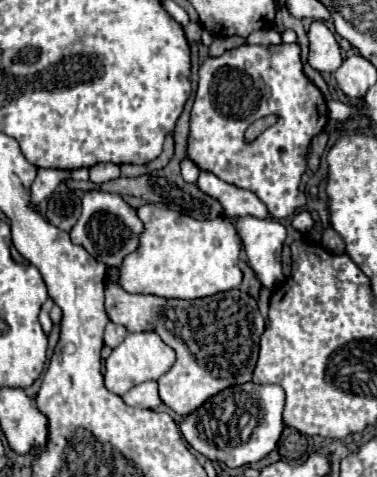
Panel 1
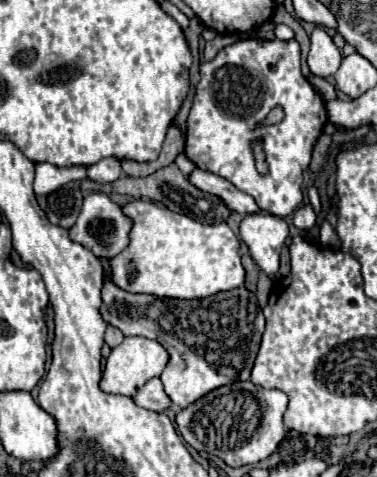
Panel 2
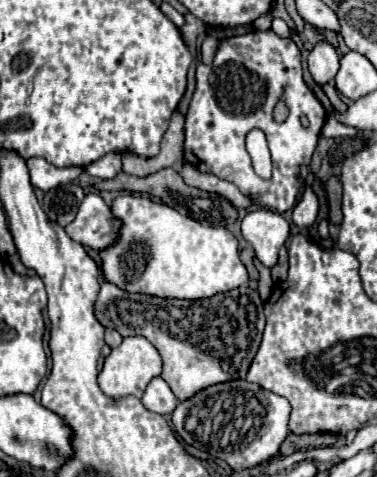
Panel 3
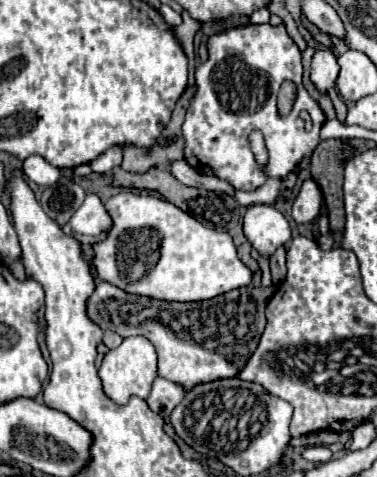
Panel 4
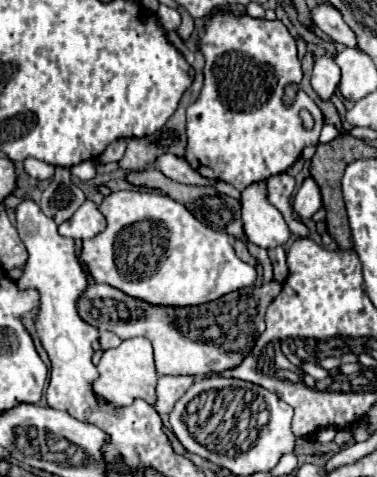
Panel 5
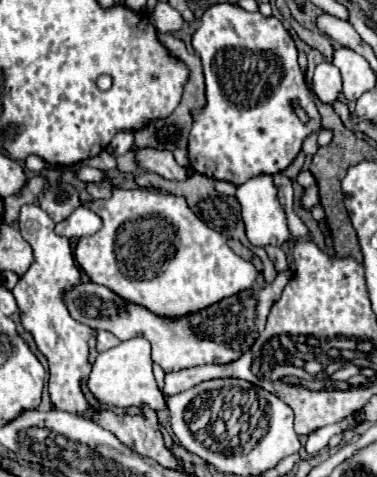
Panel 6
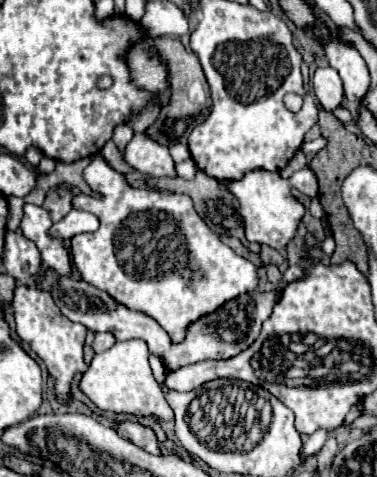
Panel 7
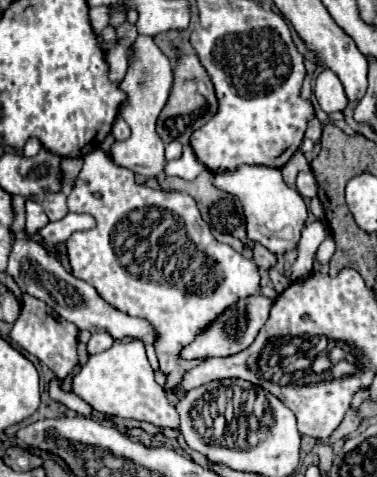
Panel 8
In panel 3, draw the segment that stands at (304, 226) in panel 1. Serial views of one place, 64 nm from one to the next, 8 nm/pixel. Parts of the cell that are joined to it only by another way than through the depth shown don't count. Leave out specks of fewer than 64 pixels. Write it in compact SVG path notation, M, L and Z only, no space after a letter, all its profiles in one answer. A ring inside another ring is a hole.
M306 186L304 196L294 206L294 224L296 226L310 226L318 216L318 198L310 186Z

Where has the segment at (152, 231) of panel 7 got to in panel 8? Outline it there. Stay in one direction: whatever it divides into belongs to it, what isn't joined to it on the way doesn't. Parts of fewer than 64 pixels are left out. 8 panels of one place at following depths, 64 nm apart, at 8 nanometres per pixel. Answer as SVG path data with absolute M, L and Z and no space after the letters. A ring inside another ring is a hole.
M100 148L88 152L84 158L84 166L72 186L72 192L68 194L68 210L70 212L80 212L80 214L90 214L94 220L96 220L96 226L90 228L90 230L82 230L82 232L74 232L68 240L66 240L66 252L68 252L68 262L70 262L70 268L72 268L72 274L88 284L92 284L96 288L96 292L100 294L102 300L106 300L108 304L112 304L112 308L120 310L120 312L126 312L130 316L140 316L144 320L148 320L152 324L152 328L156 328L156 332L160 332L160 336L156 336L156 356L158 356L158 362L160 362L160 370L162 374L166 374L166 384L164 384L164 392L168 396L168 400L176 406L176 400L182 400L184 398L184 390L180 390L180 380L184 380L184 372L188 372L188 368L194 368L196 364L202 364L204 360L180 360L180 348L186 348L200 332L204 332L204 328L208 328L208 324L212 324L212 320L216 320L216 316L220 316L220 312L226 312L228 308L232 308L232 304L236 304L236 300L242 300L244 296L252 296L258 292L260 288L260 274L258 274L258 266L244 258L242 254L238 254L234 248L218 242L208 224L202 220L200 216L200 210L198 210L198 204L192 196L188 196L186 192L164 191L148 188L146 184L140 184L136 182L136 176L132 170L128 168L120 168L116 166Z

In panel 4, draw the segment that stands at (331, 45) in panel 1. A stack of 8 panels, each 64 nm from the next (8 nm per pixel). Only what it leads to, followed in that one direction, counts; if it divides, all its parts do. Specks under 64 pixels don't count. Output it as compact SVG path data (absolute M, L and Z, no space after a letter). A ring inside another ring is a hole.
M316 50L312 58L312 72L310 72L310 80L316 86L316 90L328 94L328 90L334 88L336 84L338 72L340 66L336 62L336 56L330 50Z

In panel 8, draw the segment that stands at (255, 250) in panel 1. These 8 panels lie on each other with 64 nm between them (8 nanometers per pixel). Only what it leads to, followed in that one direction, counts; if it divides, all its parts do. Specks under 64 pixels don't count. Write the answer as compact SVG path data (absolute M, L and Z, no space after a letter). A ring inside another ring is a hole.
M240 166L232 172L212 172L212 182L216 188L226 190L240 198L246 230L252 242L260 242L264 248L274 252L276 256L284 256L288 250L296 250L300 242L300 234L306 226L306 204L298 190L286 186L282 180L280 168L264 168L264 166Z

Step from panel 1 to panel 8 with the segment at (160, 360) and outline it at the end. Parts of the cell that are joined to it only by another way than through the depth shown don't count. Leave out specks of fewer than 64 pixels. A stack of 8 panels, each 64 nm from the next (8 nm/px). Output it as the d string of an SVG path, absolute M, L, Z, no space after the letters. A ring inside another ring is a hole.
M138 340L130 344L114 344L112 348L90 356L80 372L72 378L72 392L102 414L146 420L154 426L180 426L180 416L168 402L164 388L156 384L144 344Z

